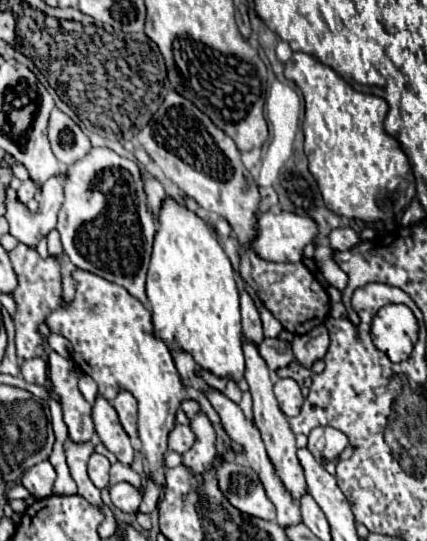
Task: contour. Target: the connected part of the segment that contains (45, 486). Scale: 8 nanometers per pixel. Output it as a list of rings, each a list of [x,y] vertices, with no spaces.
[[[48,460],[32,466],[22,476],[22,484],[26,486],[26,490],[38,500],[52,495],[54,480],[56,480],[56,470]]]

